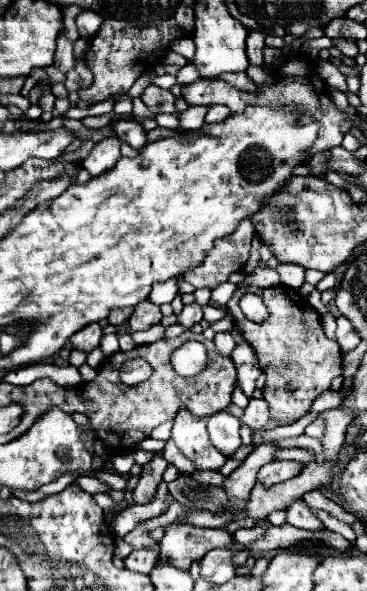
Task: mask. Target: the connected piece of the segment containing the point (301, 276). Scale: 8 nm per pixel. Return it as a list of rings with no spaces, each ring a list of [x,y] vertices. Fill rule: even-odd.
[[[277,265],[275,269],[281,277],[281,283],[291,289],[299,289],[305,281],[305,269],[299,265]]]

